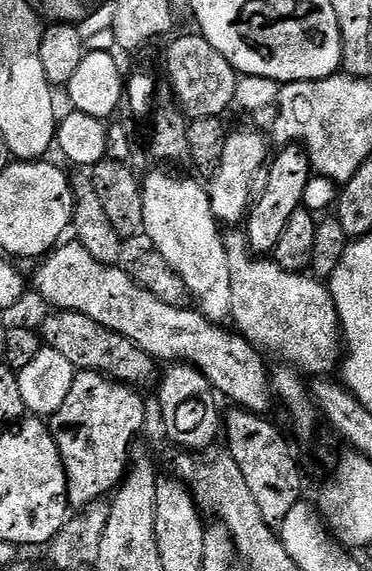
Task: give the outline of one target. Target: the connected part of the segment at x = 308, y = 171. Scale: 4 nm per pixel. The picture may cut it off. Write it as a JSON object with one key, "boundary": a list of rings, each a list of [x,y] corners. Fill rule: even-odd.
{"boundary":[[[286,146],[282,153],[269,161],[266,172],[266,185],[262,193],[257,193],[256,199],[249,205],[248,215],[244,220],[246,226],[246,240],[254,252],[273,253],[274,247],[286,230],[286,225],[294,219],[302,208],[305,187],[312,177],[312,166],[309,157],[296,146]],[[294,147],[294,148],[290,148]],[[270,168],[270,169],[269,169]],[[258,198],[258,201],[257,201]]]}

